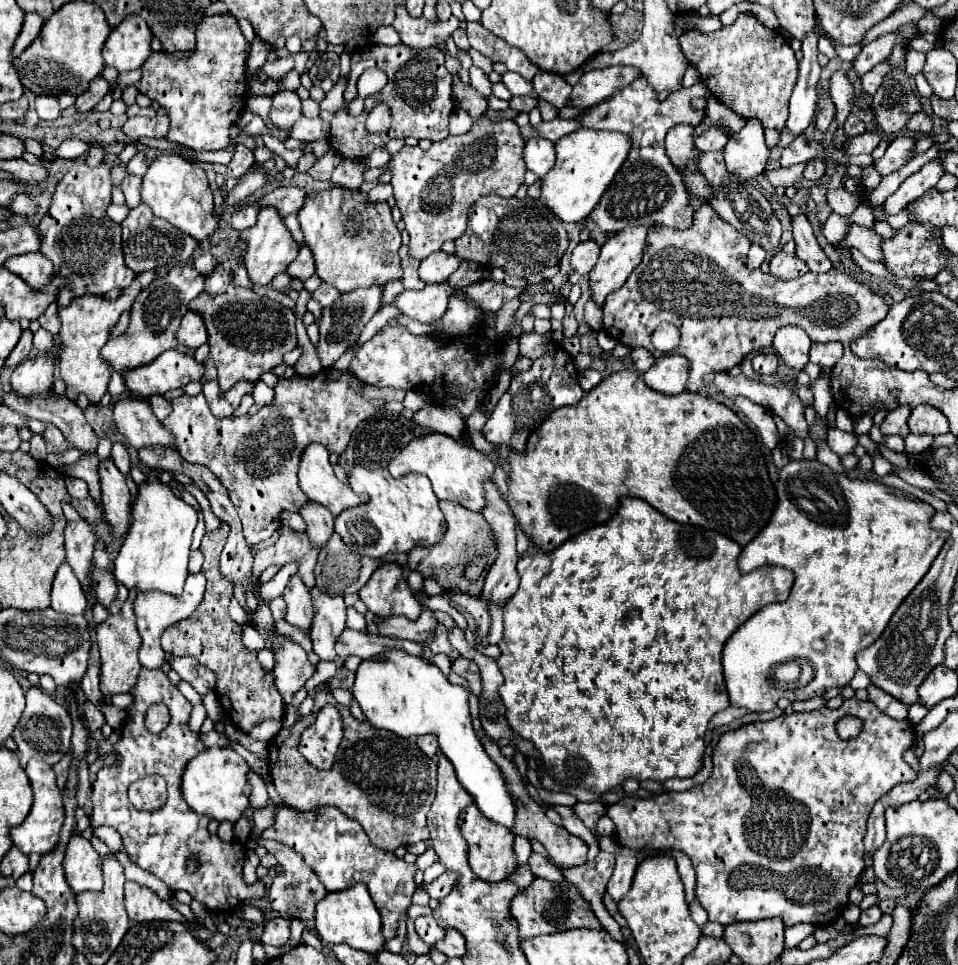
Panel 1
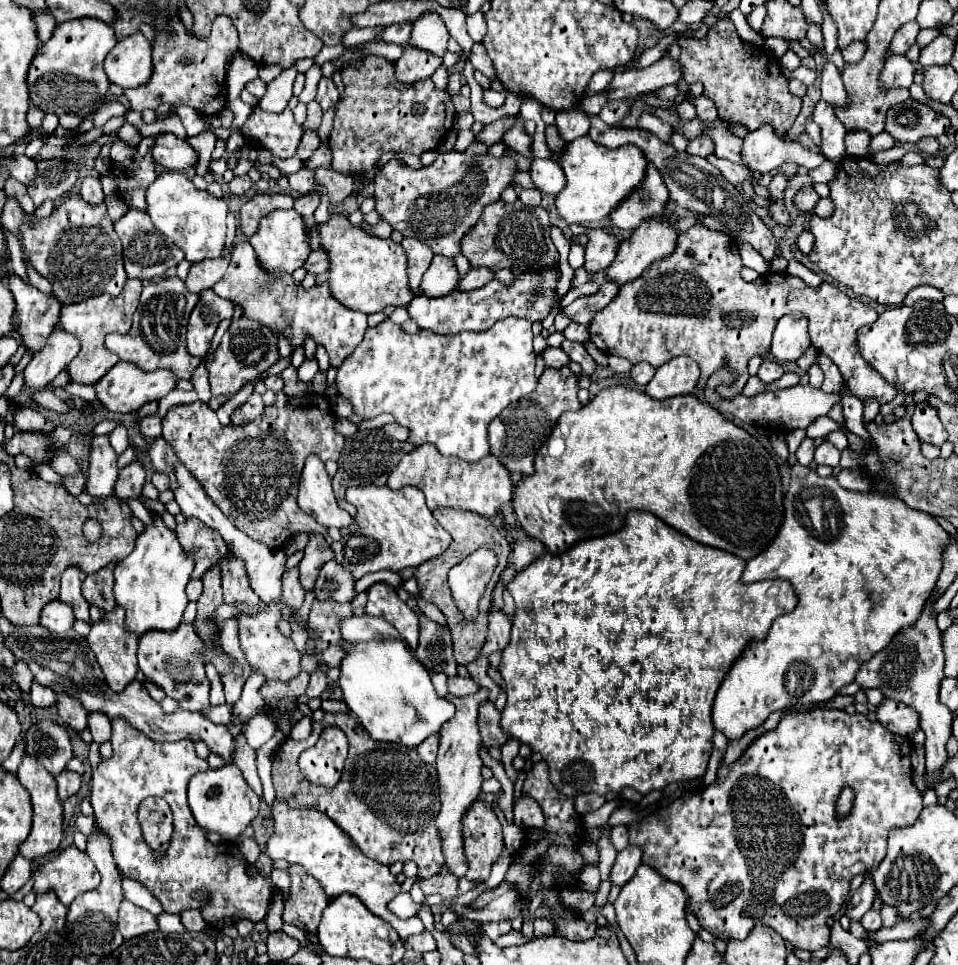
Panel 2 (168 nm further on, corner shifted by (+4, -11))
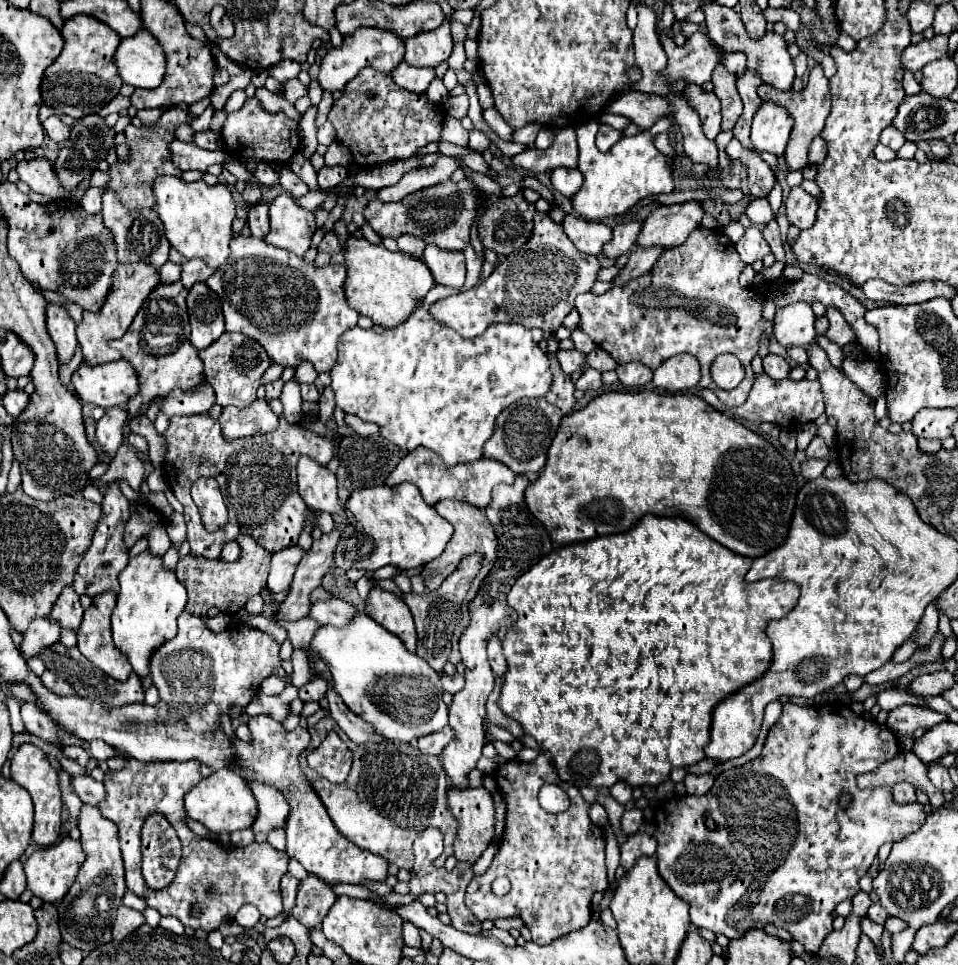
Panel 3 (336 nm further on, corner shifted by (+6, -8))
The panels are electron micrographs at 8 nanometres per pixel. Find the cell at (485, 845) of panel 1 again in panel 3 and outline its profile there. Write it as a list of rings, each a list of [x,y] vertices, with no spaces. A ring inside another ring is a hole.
[[[485,787],[477,789],[465,789],[465,791],[449,791],[449,807],[459,823],[457,839],[455,839],[455,855],[457,861],[475,865],[475,861],[481,857],[481,853],[489,847],[489,843],[495,837],[495,803],[491,793]]]

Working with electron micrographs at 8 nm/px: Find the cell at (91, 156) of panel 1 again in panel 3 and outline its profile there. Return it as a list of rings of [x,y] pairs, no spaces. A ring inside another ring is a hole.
[[[89,187],[87,193],[83,195],[81,199],[81,205],[87,213],[99,213],[101,211],[101,195],[103,195],[103,189],[99,187]]]

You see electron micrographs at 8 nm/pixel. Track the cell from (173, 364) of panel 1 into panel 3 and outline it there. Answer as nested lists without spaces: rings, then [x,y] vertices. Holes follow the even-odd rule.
[[[125,359],[101,363],[97,367],[81,363],[81,367],[73,373],[71,383],[81,401],[103,409],[125,409],[127,401],[139,393],[137,371],[133,371]]]

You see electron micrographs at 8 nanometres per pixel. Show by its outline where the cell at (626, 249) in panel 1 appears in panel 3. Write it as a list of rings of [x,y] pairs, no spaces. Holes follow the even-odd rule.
[[[697,201],[681,205],[659,205],[641,225],[641,233],[635,241],[637,249],[663,247],[673,249],[685,243],[687,235],[701,225],[703,209]]]

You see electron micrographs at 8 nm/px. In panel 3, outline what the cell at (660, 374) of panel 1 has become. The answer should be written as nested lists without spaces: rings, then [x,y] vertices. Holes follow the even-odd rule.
[[[675,355],[661,363],[653,373],[653,387],[665,393],[687,391],[699,383],[701,367],[693,355]]]

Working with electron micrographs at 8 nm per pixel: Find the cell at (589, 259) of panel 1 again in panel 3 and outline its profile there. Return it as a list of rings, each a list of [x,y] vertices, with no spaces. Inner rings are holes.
[[[629,221],[629,223],[617,225],[613,229],[613,239],[603,245],[601,255],[617,259],[617,257],[629,253],[633,249],[633,243],[635,243],[639,231],[641,231],[641,221]]]

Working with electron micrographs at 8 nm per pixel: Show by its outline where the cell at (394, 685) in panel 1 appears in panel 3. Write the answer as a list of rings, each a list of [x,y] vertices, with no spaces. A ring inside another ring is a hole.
[[[365,613],[357,615],[357,619],[343,629],[331,625],[319,627],[311,651],[327,661],[343,703],[373,725],[373,729],[385,739],[411,743],[413,739],[435,733],[447,725],[449,711],[441,701],[443,687],[439,675],[425,663],[425,659],[409,653],[397,635],[385,631]],[[419,679],[429,679],[433,691],[425,689],[425,683]]]

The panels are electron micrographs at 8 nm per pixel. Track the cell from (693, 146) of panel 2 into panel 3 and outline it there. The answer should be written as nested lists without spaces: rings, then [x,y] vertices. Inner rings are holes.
[[[689,83],[683,89],[683,95],[685,95],[685,101],[689,103],[689,107],[699,115],[705,137],[715,141],[717,133],[721,131],[721,105],[719,105],[719,99],[713,93],[709,93],[709,91],[693,85],[693,83]]]

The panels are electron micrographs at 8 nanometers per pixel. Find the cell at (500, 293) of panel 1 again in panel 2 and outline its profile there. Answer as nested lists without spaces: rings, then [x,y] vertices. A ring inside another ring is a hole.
[[[555,264],[555,266],[551,266],[551,270],[543,270],[543,274],[533,272],[533,270],[523,272],[521,276],[515,276],[511,280],[511,284],[491,280],[489,284],[485,284],[479,290],[451,292],[441,298],[427,298],[425,294],[419,294],[413,298],[413,302],[407,306],[407,310],[409,310],[409,316],[419,324],[419,328],[431,330],[435,334],[483,332],[507,316],[527,318],[529,322],[543,322],[557,304],[559,278],[561,278],[559,264]]]

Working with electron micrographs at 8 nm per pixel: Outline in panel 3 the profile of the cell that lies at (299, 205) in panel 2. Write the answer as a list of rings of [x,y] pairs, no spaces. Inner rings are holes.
[[[323,167],[321,171],[317,171],[317,183],[323,191],[333,189],[335,185],[339,185],[343,179],[347,177],[347,169],[345,167]]]

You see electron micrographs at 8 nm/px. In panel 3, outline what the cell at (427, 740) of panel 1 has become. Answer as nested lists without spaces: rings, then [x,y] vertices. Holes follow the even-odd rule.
[[[443,727],[441,731],[437,733],[431,733],[431,735],[425,735],[425,737],[419,737],[417,739],[417,747],[421,753],[427,753],[427,755],[441,755],[441,751],[445,749],[445,745],[453,739],[453,731],[451,727]]]

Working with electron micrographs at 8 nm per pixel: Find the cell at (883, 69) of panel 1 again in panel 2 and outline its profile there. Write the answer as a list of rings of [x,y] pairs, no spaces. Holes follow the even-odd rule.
[[[893,54],[887,58],[887,64],[881,72],[881,82],[885,86],[901,86],[901,88],[909,88],[913,84],[913,76],[915,72],[923,70],[923,66],[919,62],[911,62],[907,56],[901,54]]]

